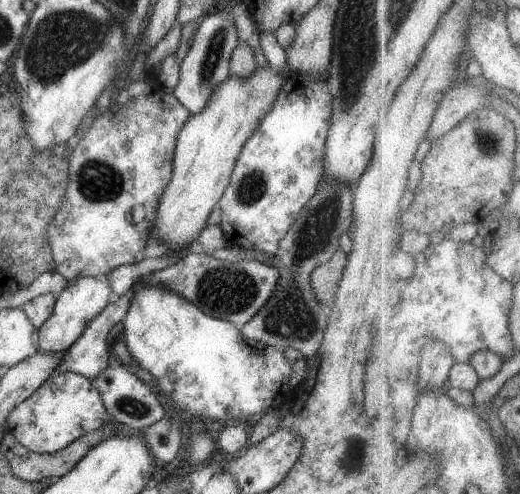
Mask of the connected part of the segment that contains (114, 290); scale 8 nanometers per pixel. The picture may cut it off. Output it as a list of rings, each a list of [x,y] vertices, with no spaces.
[[[192,241],[190,247],[186,246],[181,250],[172,250],[164,253],[161,257],[148,258],[140,263],[130,265],[124,264],[115,267],[107,273],[107,280],[111,285],[111,295],[109,303],[114,303],[114,299],[119,298],[123,293],[130,291],[136,281],[144,276],[150,276],[155,272],[166,269],[174,265],[180,258],[186,257],[188,254],[198,253],[198,241]]]

